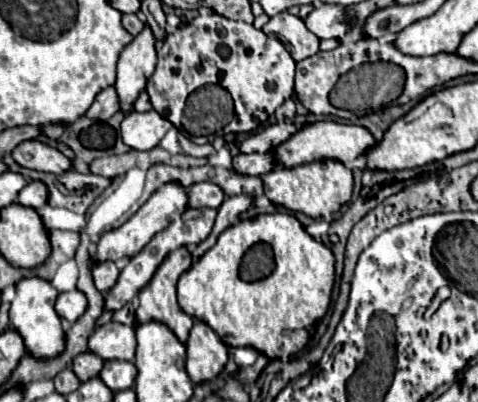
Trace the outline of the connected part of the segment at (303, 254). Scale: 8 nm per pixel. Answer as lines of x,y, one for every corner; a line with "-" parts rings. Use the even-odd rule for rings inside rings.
261,214
227,228
217,244
179,278
179,306
189,316
209,324
227,346
251,346
275,360
287,332
313,328
329,310
335,282
333,264
333,252
313,240
293,214
-
257,242
271,244
275,270
263,280
245,282
239,278
239,264
243,254

